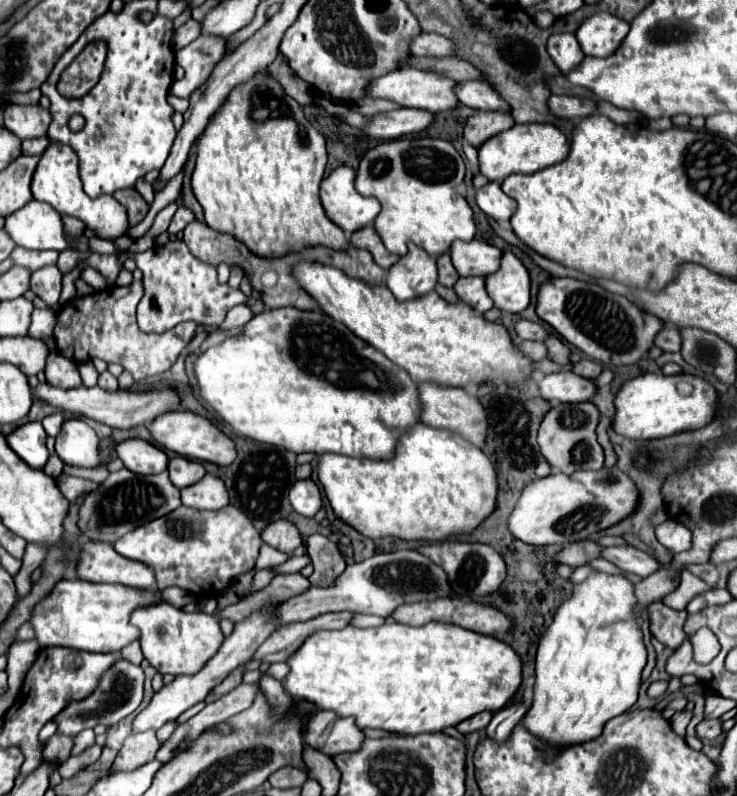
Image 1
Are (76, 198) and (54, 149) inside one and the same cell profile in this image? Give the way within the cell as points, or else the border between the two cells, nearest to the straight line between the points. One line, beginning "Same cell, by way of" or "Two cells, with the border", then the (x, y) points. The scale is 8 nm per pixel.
Same cell, by way of (76, 195), (72, 187), (53, 167)

